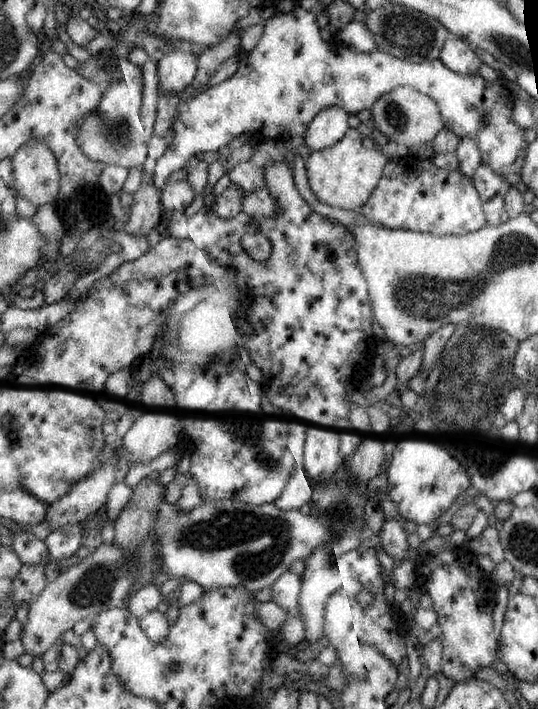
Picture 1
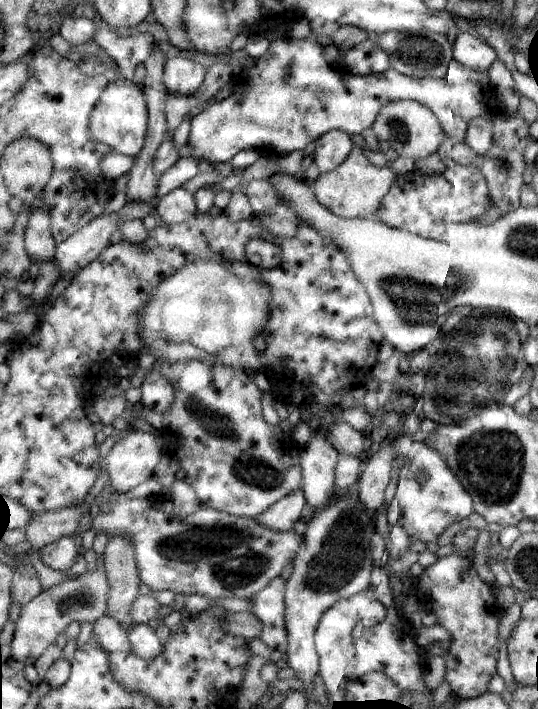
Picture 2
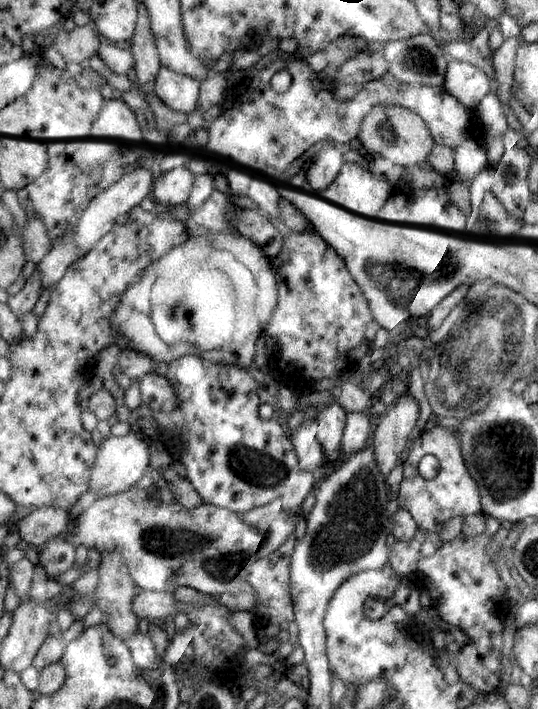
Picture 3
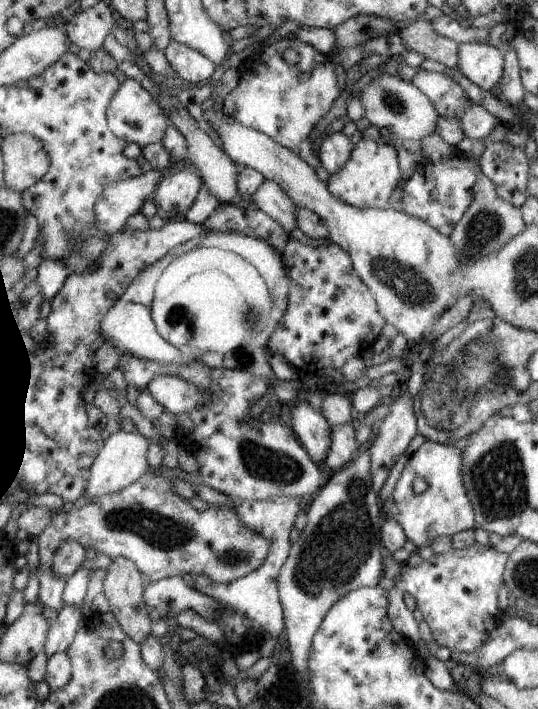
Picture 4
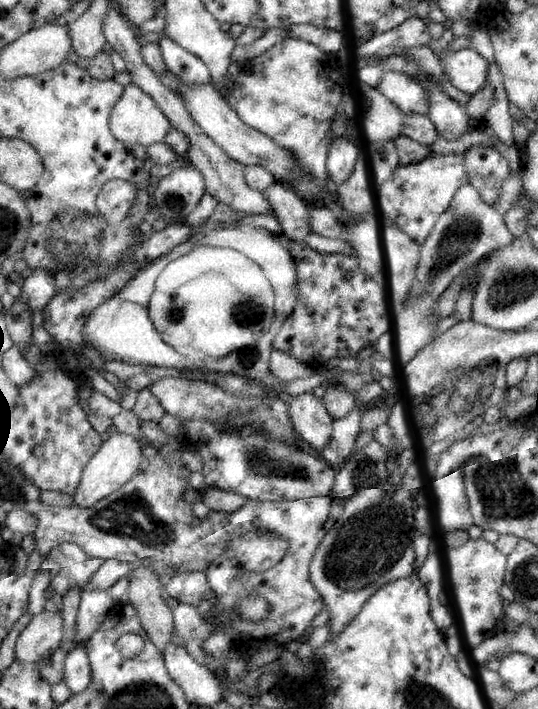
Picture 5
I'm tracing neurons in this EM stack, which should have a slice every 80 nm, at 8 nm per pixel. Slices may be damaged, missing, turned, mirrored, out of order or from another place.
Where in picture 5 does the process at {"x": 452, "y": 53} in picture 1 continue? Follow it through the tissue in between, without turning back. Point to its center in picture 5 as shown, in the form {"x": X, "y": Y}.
{"x": 467, "y": 70}

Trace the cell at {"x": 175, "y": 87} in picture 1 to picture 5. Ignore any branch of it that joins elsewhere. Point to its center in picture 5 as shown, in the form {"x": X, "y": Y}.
{"x": 182, "y": 64}

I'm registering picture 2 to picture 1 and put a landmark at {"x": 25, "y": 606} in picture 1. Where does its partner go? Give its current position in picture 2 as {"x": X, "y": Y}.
{"x": 16, "y": 615}

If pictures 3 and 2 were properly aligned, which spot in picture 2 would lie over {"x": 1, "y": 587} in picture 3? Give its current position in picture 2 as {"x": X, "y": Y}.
{"x": 6, "y": 588}

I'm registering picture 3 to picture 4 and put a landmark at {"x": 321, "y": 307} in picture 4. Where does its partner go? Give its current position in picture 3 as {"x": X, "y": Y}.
{"x": 315, "y": 310}

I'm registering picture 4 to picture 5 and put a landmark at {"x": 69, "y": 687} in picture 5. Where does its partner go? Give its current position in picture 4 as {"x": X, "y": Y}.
{"x": 50, "y": 691}

